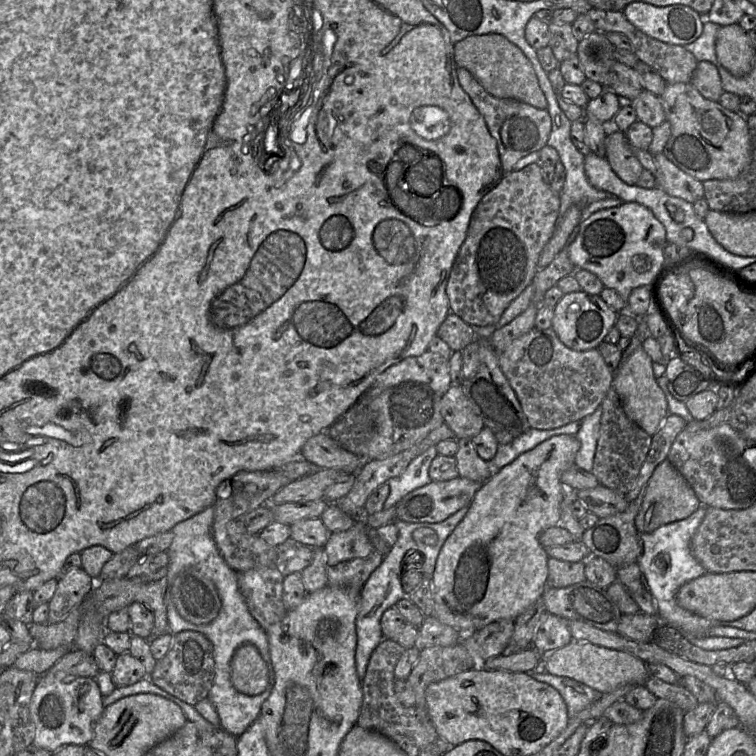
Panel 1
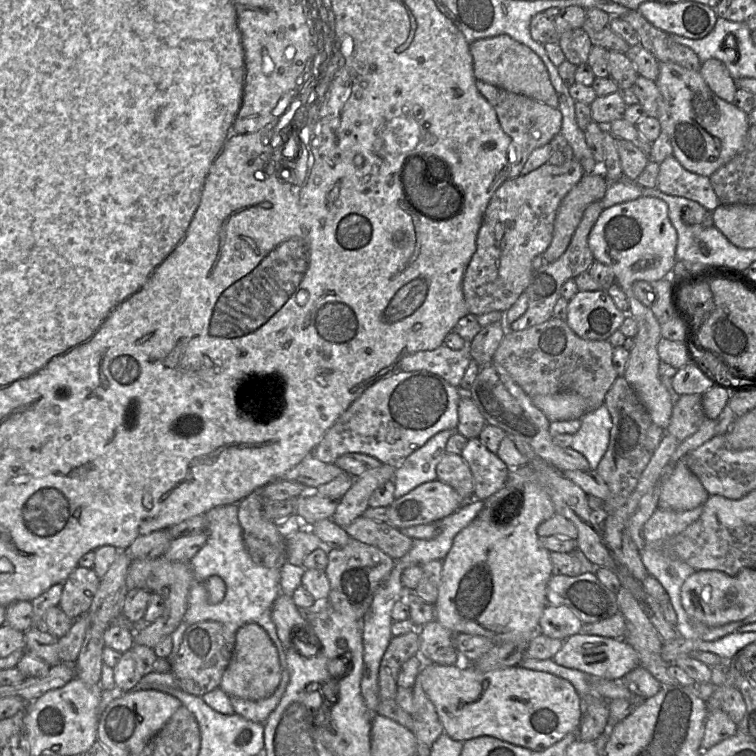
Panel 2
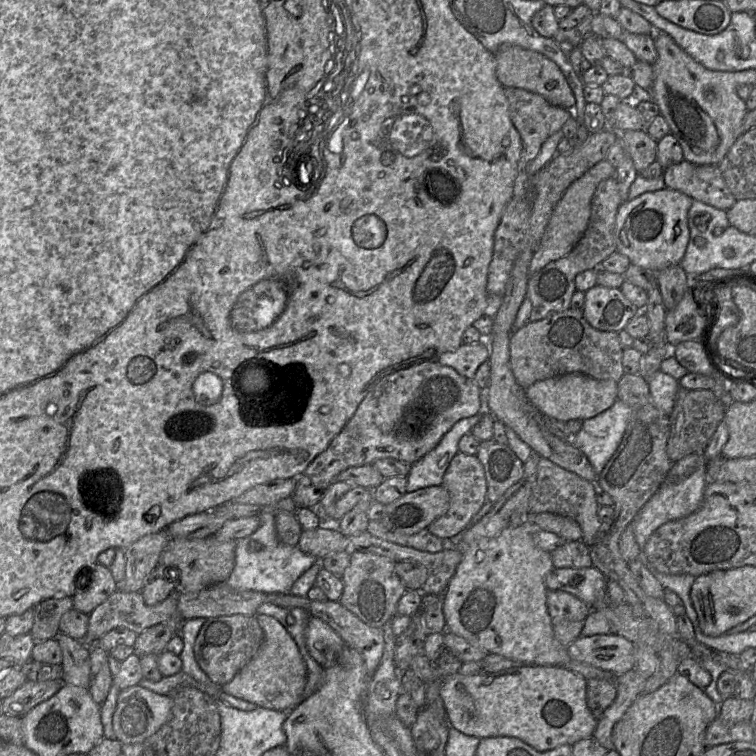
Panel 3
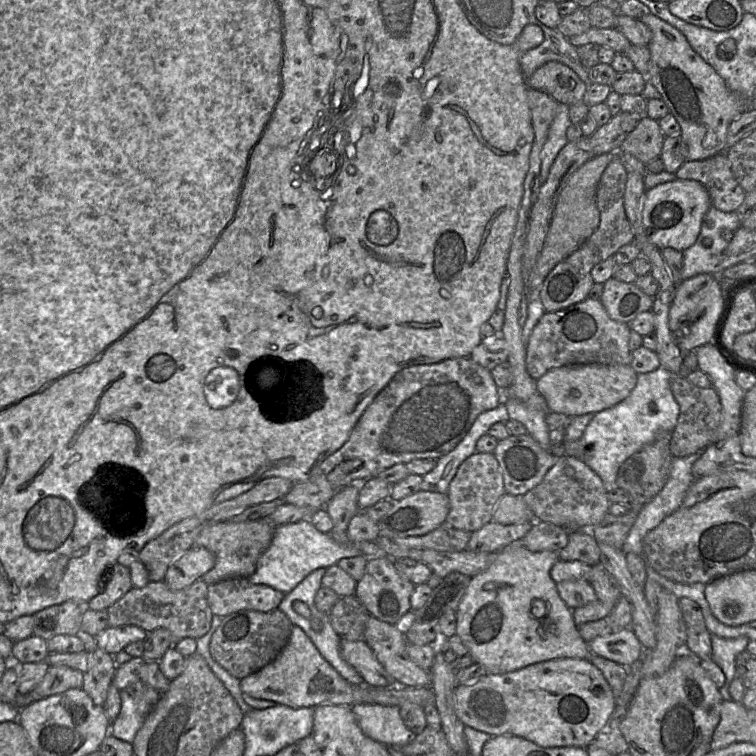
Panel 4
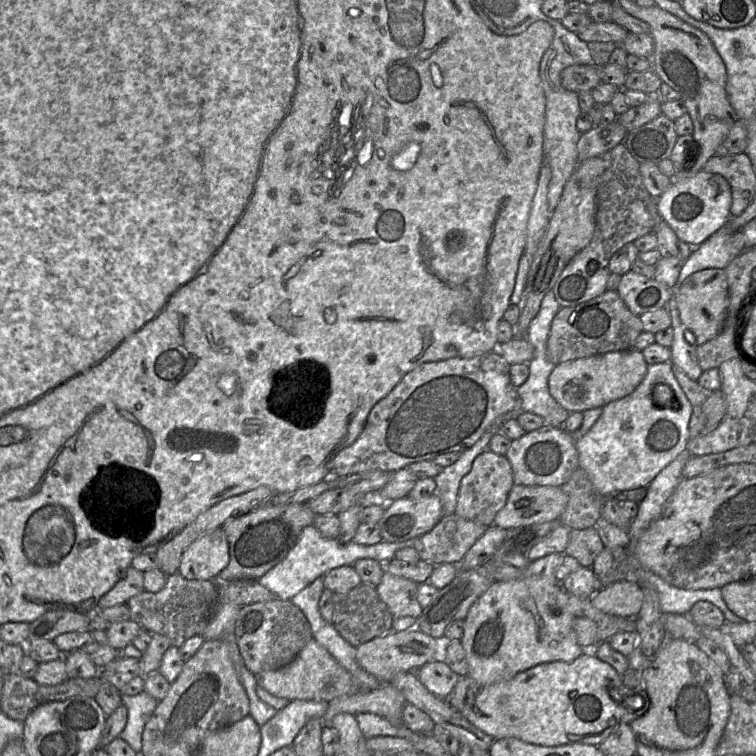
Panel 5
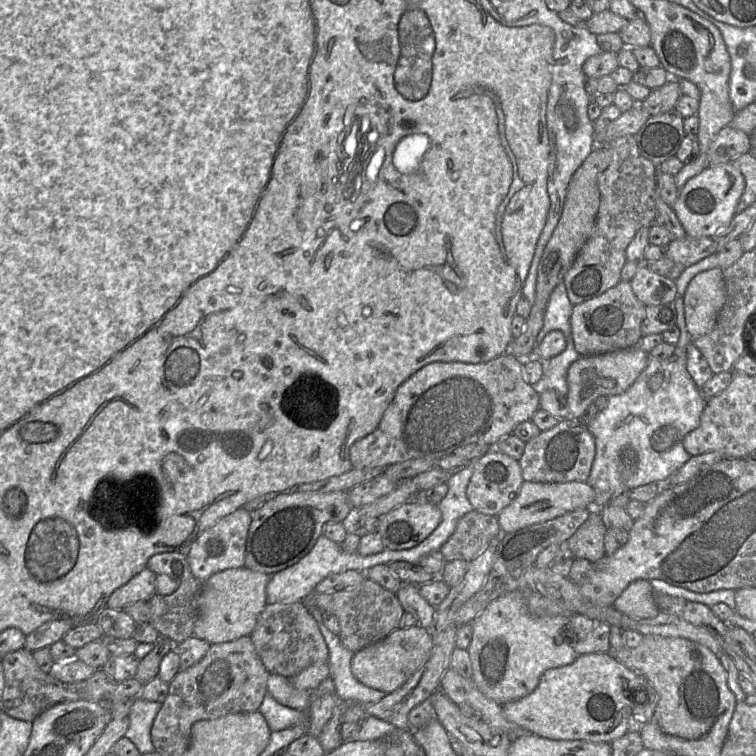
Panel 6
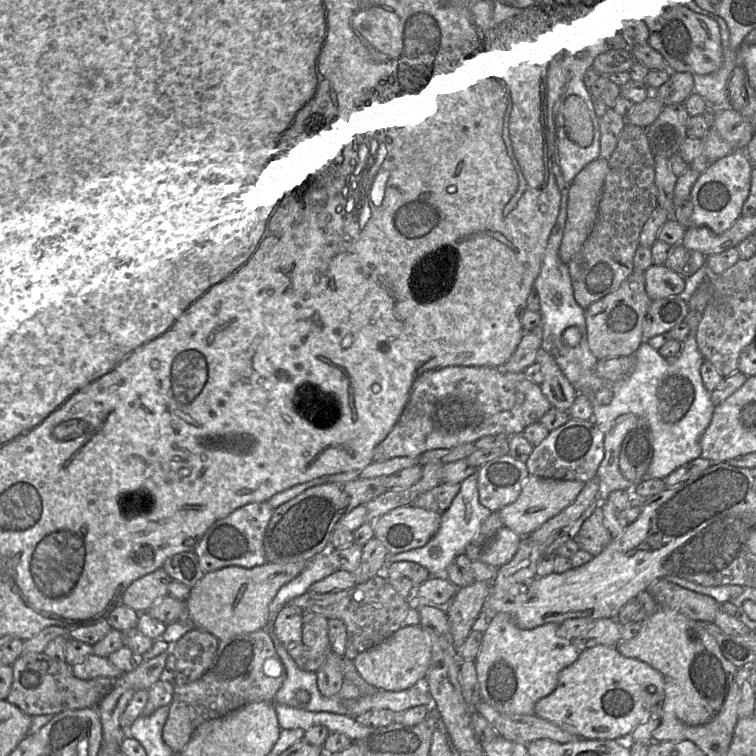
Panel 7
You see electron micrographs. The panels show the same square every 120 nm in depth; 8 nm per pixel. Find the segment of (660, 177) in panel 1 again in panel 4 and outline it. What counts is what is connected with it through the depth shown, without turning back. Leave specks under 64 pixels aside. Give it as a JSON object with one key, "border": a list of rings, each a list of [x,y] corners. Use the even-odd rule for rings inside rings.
{"border":[[[725,152],[704,160],[686,161],[675,175],[677,179],[702,183],[710,195],[712,207],[723,212],[737,211],[746,197]]]}

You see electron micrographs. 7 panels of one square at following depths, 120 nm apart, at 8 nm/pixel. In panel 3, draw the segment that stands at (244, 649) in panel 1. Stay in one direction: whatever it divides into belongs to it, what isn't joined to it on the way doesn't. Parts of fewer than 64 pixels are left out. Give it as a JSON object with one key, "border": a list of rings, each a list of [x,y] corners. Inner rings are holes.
{"border":[[[255,615],[264,638],[254,657],[230,681],[222,685],[226,694],[254,703],[257,707],[291,711],[304,698],[307,668],[299,647],[286,627],[276,618]]]}

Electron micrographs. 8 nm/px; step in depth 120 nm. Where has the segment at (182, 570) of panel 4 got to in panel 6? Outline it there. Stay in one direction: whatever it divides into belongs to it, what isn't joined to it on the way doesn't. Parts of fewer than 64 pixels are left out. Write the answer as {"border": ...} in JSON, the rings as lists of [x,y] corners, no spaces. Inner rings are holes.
{"border":[[[241,507],[206,529],[186,552],[192,575],[200,582],[204,582],[215,573],[244,567],[246,540],[251,521],[252,509]]]}

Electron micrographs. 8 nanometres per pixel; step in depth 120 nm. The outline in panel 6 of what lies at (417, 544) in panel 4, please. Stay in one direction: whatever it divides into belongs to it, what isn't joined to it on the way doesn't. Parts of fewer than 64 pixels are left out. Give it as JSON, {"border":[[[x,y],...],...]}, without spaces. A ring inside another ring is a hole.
{"border":[[[473,510],[459,519],[454,533],[442,545],[439,552],[443,555],[446,562],[456,559],[470,562],[484,551],[491,541],[496,540],[501,533],[503,532],[499,526],[497,516]]]}

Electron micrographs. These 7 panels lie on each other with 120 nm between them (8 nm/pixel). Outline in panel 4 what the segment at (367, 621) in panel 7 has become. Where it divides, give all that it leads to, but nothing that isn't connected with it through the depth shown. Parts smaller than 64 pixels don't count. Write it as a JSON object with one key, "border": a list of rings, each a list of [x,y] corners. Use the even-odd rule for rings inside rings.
{"border":[[[354,595],[339,597],[330,612],[334,630],[342,639],[363,640],[365,627],[373,617],[360,600]]]}

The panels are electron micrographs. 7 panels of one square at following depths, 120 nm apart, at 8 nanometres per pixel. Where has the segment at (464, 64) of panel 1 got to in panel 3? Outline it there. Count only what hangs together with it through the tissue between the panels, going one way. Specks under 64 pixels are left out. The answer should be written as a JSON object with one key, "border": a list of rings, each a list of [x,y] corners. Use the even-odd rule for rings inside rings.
{"border":[[[509,43],[502,44],[496,54],[496,76],[506,87],[524,89],[544,97],[550,104],[569,109],[576,99],[560,68],[543,54]]]}

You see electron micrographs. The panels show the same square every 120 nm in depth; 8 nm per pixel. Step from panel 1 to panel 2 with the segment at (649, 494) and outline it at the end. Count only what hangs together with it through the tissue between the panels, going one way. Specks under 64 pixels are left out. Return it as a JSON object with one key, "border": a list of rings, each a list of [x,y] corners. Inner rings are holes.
{"border":[[[680,461],[661,481],[658,508],[687,511],[703,506],[708,497],[699,479]]]}

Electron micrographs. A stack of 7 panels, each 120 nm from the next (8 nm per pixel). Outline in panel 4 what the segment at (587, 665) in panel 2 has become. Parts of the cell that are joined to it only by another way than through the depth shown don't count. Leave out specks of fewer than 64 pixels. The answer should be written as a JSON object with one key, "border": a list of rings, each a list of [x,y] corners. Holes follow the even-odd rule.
{"border":[[[631,628],[616,629],[588,643],[592,654],[629,667],[643,655],[643,647]]]}

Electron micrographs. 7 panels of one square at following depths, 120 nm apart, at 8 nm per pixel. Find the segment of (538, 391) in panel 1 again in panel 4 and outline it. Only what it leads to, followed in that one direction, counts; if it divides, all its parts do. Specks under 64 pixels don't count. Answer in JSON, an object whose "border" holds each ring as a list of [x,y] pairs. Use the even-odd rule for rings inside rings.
{"border":[[[588,297],[580,303],[542,316],[526,345],[526,370],[532,379],[538,380],[549,371],[564,366],[630,365],[630,333],[629,324],[611,319],[599,298]]]}

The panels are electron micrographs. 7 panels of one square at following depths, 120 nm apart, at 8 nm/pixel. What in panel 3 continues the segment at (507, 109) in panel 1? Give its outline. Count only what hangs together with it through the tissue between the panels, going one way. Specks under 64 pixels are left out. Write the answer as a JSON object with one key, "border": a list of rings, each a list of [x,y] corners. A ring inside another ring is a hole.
{"border":[[[506,87],[505,95],[509,103],[511,121],[519,132],[522,140],[522,152],[518,162],[518,175],[514,183],[514,197],[524,197],[530,192],[530,180],[527,167],[538,155],[543,143],[555,132],[560,131],[570,118],[570,111],[550,104],[539,94],[514,87]]]}

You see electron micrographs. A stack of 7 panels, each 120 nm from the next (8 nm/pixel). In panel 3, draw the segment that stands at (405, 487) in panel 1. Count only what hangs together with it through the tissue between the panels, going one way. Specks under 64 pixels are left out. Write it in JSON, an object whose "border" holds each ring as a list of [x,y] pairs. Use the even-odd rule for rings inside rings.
{"border":[[[477,414],[458,421],[433,450],[411,464],[406,476],[407,492],[442,485],[443,475],[450,461],[459,452],[460,439],[471,432],[480,417],[481,415]]]}

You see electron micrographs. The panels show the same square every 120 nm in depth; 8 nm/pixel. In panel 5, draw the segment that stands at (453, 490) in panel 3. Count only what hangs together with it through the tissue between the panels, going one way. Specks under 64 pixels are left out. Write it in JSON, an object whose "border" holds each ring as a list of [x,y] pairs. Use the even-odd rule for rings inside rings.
{"border":[[[488,449],[473,461],[471,470],[462,478],[454,514],[485,526],[492,526],[514,485],[509,460],[505,455],[496,454]]]}

